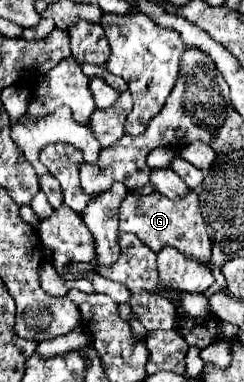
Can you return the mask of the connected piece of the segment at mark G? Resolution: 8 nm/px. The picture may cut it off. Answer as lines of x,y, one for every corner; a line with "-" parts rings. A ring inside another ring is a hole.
194,190
186,192
186,196
178,198
166,198
160,192
152,192
148,196
140,192
128,192
124,204
120,204
120,230
136,234
144,244
148,244
154,252
160,252
162,246
174,246
182,254
198,258
204,266
210,266
210,252
212,244
206,234
206,224
200,214
198,206
198,194

